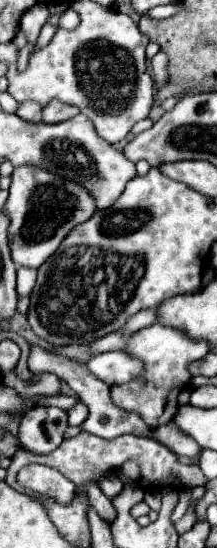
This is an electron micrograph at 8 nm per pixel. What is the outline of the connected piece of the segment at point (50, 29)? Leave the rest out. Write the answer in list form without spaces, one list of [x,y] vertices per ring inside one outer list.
[[[46,23],[44,27],[42,27],[42,31],[40,31],[40,37],[38,37],[38,43],[36,43],[36,47],[34,47],[34,51],[38,51],[40,47],[46,47],[48,43],[50,43],[50,39],[52,39],[52,33],[56,31],[56,27],[54,25],[50,25],[50,23]]]

